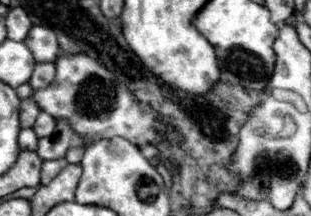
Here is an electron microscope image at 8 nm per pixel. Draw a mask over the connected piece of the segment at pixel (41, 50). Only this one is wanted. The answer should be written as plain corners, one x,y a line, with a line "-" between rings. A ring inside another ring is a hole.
33,26
25,44
37,62
55,62
59,58
57,36
47,26

